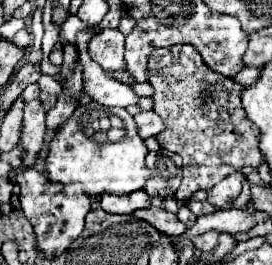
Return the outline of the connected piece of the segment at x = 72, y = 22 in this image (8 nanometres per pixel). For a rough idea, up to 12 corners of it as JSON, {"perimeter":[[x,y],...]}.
{"perimeter":[[68,16],[62,24],[60,36],[76,44],[78,30],[86,28],[78,16]]}

